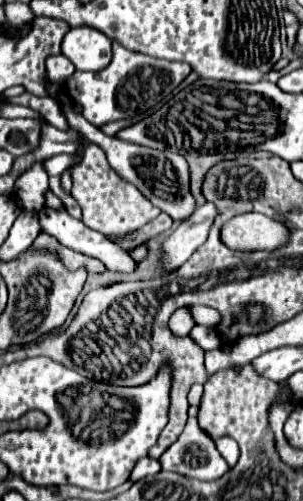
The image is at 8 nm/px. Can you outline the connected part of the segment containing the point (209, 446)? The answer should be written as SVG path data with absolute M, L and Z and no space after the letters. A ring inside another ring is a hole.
M189 418L185 430L159 458L163 470L171 470L189 478L199 480L217 480L229 466L223 456L217 452L215 442L199 428L197 418ZM163 460L163 462L161 462Z

